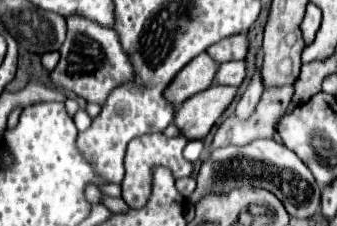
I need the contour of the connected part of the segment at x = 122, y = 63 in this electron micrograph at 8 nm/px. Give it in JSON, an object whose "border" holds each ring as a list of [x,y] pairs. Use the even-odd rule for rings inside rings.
{"border":[[[83,17],[67,19],[67,39],[59,49],[59,53],[61,61],[51,73],[53,83],[69,91],[75,91],[79,97],[83,97],[89,103],[97,103],[99,107],[105,105],[109,93],[115,87],[131,83],[135,79],[133,65],[125,49],[121,47],[119,33],[113,29],[97,27],[93,21],[87,21]]]}

